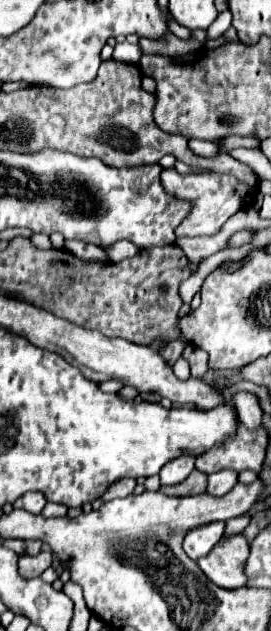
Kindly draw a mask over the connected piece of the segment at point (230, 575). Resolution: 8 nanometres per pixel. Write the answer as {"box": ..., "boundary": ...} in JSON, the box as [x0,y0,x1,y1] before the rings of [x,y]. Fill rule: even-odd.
{"box":[197,536,249,588],"boundary":[[[233,536],[229,540],[217,542],[217,546],[209,552],[209,556],[197,560],[199,568],[205,572],[213,584],[219,588],[241,588],[247,586],[245,576],[245,560],[249,558],[249,544],[245,536]]]}

